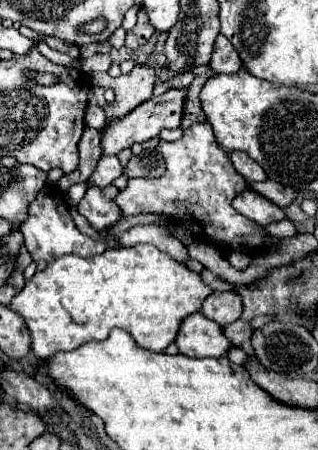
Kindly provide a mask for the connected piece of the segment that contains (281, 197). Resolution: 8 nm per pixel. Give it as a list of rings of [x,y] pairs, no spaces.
[[[274,180],[252,182],[252,184],[248,184],[248,188],[254,190],[256,194],[260,194],[260,196],[266,196],[270,202],[274,202],[280,208],[288,206],[296,198],[296,192],[290,186],[284,186],[284,184],[274,182]]]

